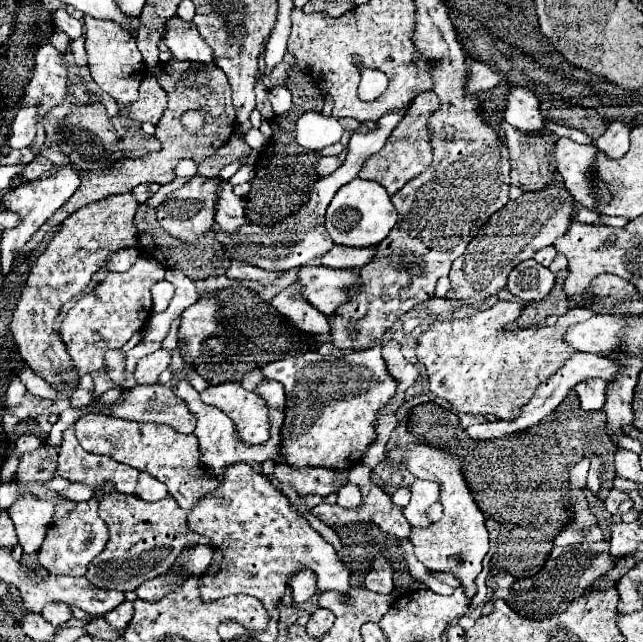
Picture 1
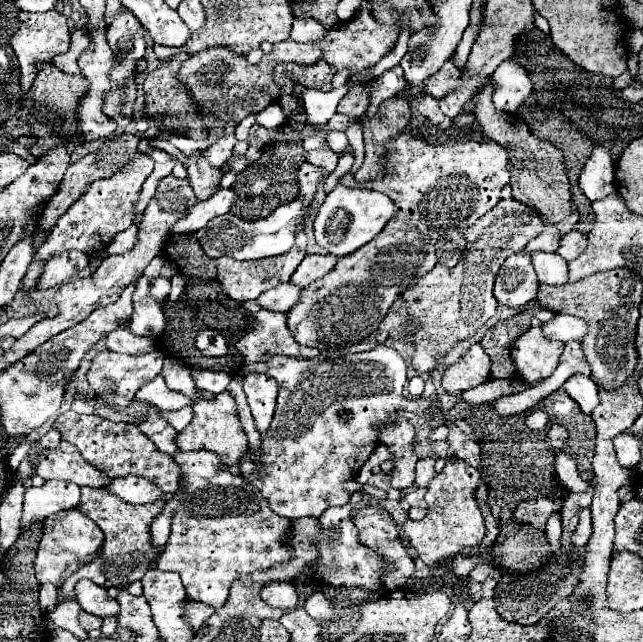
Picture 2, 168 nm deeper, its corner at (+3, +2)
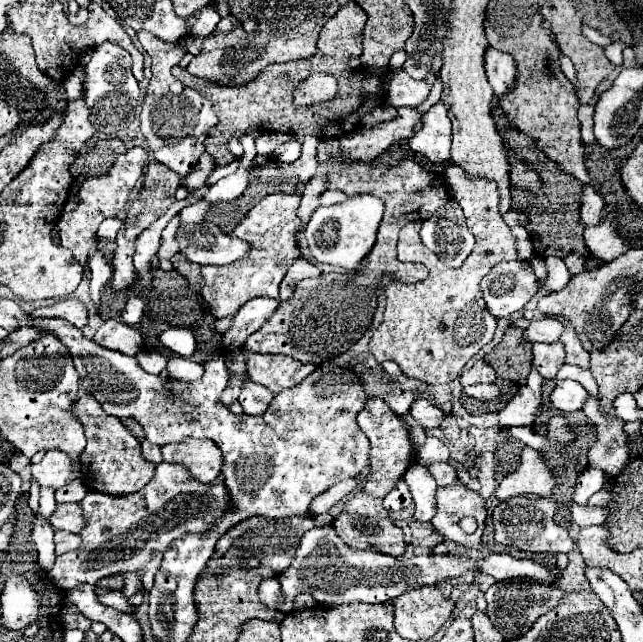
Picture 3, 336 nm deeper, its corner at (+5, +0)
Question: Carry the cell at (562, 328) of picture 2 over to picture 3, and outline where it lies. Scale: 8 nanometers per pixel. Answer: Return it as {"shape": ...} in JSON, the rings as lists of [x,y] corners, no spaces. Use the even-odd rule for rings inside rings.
{"shape":[[[542,317],[542,319],[532,319],[532,323],[524,329],[524,341],[528,343],[554,343],[560,339],[562,325],[556,319]]]}

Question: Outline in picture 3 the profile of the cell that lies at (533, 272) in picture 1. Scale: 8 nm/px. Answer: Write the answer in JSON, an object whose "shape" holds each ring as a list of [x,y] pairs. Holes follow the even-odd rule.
{"shape":[[[508,261],[498,263],[480,281],[480,293],[488,311],[500,319],[520,311],[538,291],[538,283],[530,265]]]}

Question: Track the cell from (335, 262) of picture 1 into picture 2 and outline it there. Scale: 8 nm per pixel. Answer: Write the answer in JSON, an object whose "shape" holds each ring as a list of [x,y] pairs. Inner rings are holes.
{"shape":[[[306,255],[304,261],[298,265],[298,269],[292,275],[292,283],[306,287],[314,283],[316,279],[330,273],[330,269],[338,263],[336,255]]]}

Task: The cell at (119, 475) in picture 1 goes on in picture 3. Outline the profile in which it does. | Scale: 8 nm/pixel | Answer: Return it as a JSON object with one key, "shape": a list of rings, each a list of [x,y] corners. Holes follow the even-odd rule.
{"shape":[[[50,449],[38,465],[30,465],[32,479],[44,487],[62,487],[72,481],[72,463],[70,457],[58,449]]]}

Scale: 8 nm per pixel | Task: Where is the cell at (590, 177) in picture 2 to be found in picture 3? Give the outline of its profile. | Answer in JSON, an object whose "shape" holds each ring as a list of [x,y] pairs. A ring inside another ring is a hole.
{"shape":[[[590,185],[590,187],[584,187],[582,191],[582,207],[580,207],[580,223],[584,227],[590,227],[590,225],[596,225],[602,217],[602,197],[600,193]]]}

